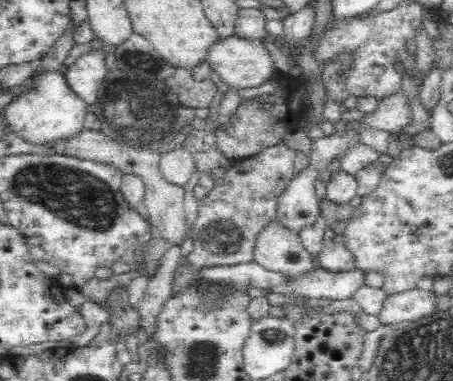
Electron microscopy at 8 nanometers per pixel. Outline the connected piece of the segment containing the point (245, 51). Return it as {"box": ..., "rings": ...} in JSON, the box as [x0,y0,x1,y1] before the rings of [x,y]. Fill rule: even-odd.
{"box":[206,34,278,89],"rings":[[[237,34],[224,40],[219,39],[208,51],[206,62],[231,89],[259,87],[278,73],[273,67],[273,59],[269,51],[263,46],[263,40],[243,39]]]}

